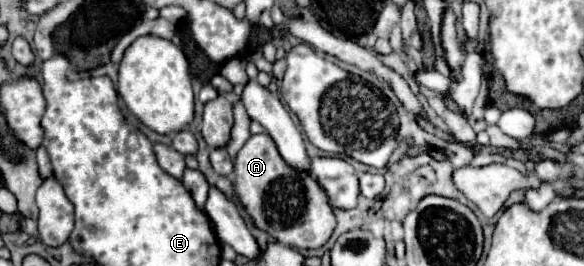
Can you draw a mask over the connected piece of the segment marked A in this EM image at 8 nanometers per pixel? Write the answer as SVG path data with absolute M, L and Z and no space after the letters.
M269 134L251 136L237 152L233 188L253 224L285 246L321 248L337 226L333 206L329 206L325 190L317 186L317 180L309 170L293 170L293 166L281 158Z

